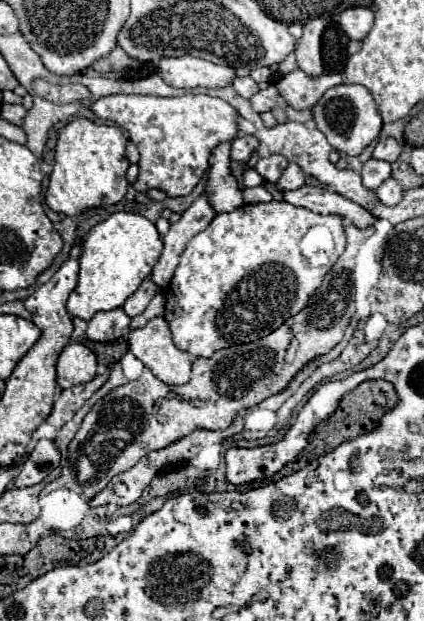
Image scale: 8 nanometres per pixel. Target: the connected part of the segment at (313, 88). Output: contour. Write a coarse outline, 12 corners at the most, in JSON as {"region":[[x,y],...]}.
{"region":[[294,69],[276,83],[292,109],[312,109],[340,73],[310,77]]}

